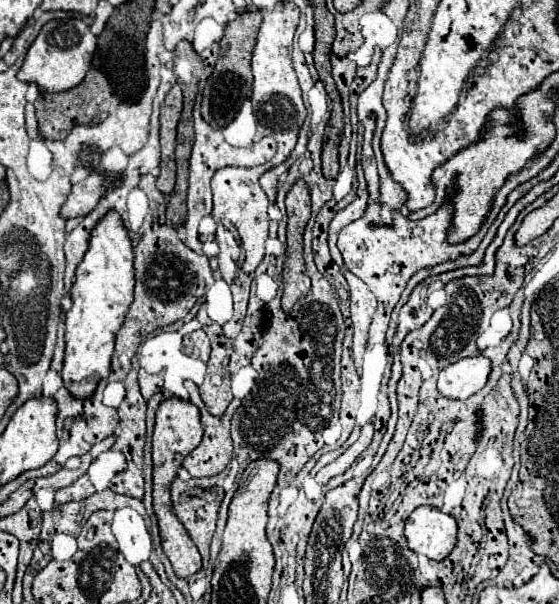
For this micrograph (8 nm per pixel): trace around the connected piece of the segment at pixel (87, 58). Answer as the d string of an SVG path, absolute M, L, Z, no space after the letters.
M69 17L61 21L49 21L43 25L37 39L29 47L23 67L17 73L17 79L35 83L39 85L39 89L55 91L55 93L77 87L85 79L95 47L97 47L97 37L91 33L91 29L81 19Z

